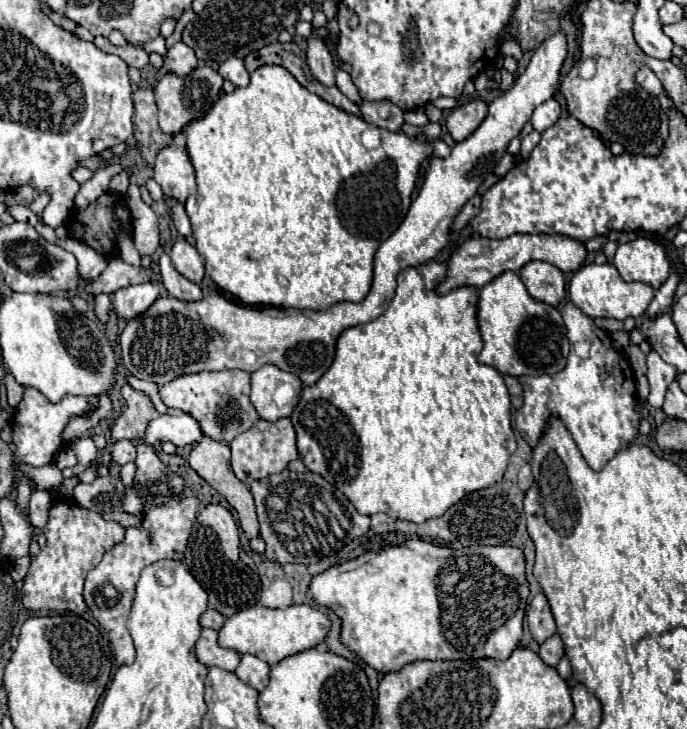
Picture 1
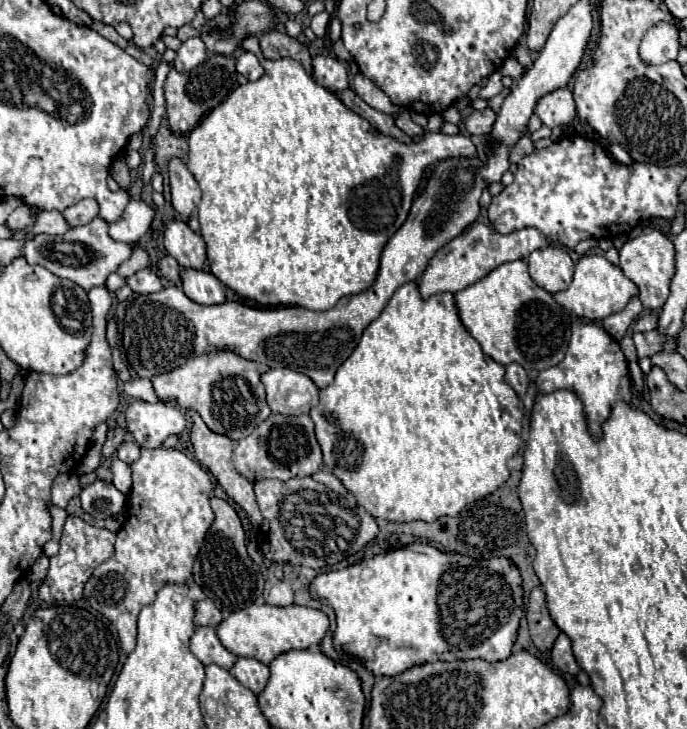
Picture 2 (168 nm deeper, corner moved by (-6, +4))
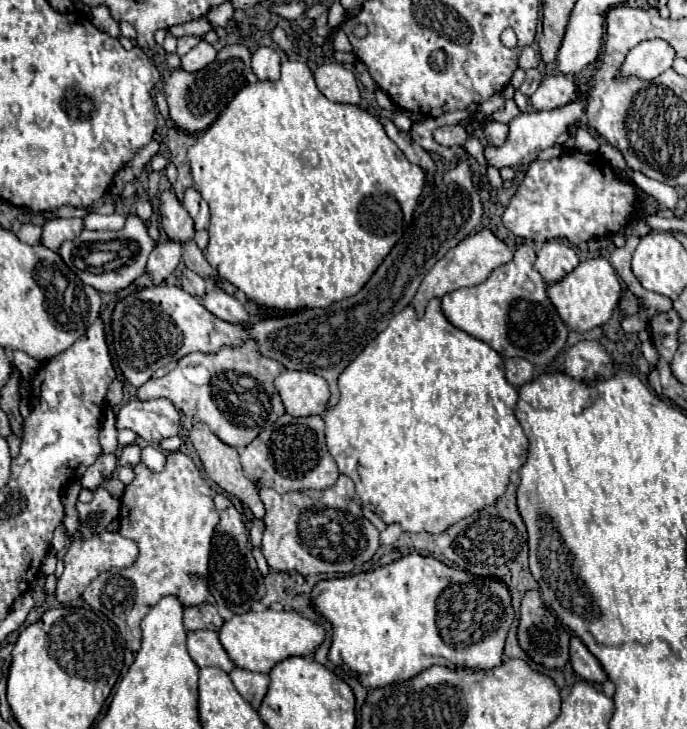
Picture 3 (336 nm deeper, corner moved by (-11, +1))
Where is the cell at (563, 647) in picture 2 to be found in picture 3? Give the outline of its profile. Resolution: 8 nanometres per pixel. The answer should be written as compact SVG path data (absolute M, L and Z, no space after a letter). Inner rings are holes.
M576 636L570 638L570 664L576 676L582 680L588 680L594 684L600 684L606 680L606 674L600 668L598 660L588 652L588 648Z

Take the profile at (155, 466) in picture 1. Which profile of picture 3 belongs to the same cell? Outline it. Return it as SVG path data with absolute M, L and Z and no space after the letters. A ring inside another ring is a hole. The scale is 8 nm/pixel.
M168 452L162 472L154 472L142 462L134 466L134 480L122 496L120 534L138 544L138 558L126 568L110 568L98 574L82 594L94 610L108 610L124 620L128 650L138 652L140 620L162 596L174 594L184 606L206 602L210 542L218 520L212 490L184 452Z

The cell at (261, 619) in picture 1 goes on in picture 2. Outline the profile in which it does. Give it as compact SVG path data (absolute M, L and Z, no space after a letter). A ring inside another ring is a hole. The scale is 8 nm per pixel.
M249 605L241 611L231 613L217 627L217 637L225 649L235 653L237 657L253 657L265 665L269 665L277 655L287 653L291 649L309 649L311 645L319 645L325 633L329 631L329 619L323 611L289 605L289 607L273 607L273 605Z

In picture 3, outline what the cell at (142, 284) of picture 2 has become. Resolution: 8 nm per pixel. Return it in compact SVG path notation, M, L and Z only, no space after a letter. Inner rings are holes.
M164 240L154 248L146 264L146 276L154 282L154 286L160 286L162 282L166 282L166 278L174 274L180 264L180 256L182 246L172 240Z

